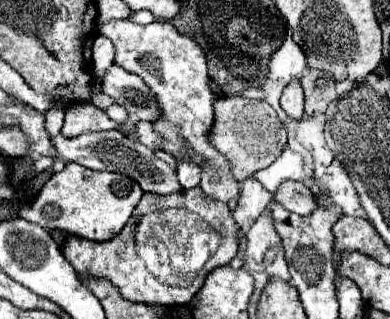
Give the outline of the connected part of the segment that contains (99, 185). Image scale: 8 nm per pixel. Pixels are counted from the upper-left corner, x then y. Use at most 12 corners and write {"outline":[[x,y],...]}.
{"outline":[[67,164],[19,216],[79,238],[121,232],[141,186]]}

